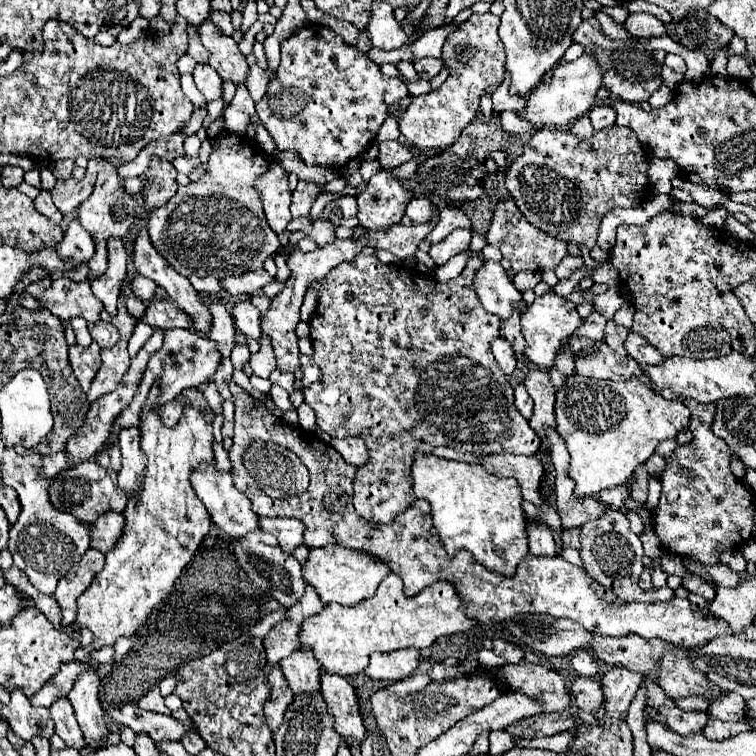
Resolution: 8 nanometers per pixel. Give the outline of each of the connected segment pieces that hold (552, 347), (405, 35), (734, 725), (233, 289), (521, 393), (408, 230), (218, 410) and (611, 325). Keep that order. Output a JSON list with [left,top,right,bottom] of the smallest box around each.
[[520,292,584,370],[368,2,424,50],[704,720,750,740],[222,268,272,294],[514,384,534,418],[356,206,440,258],[202,382,224,442],[604,320,628,356]]

